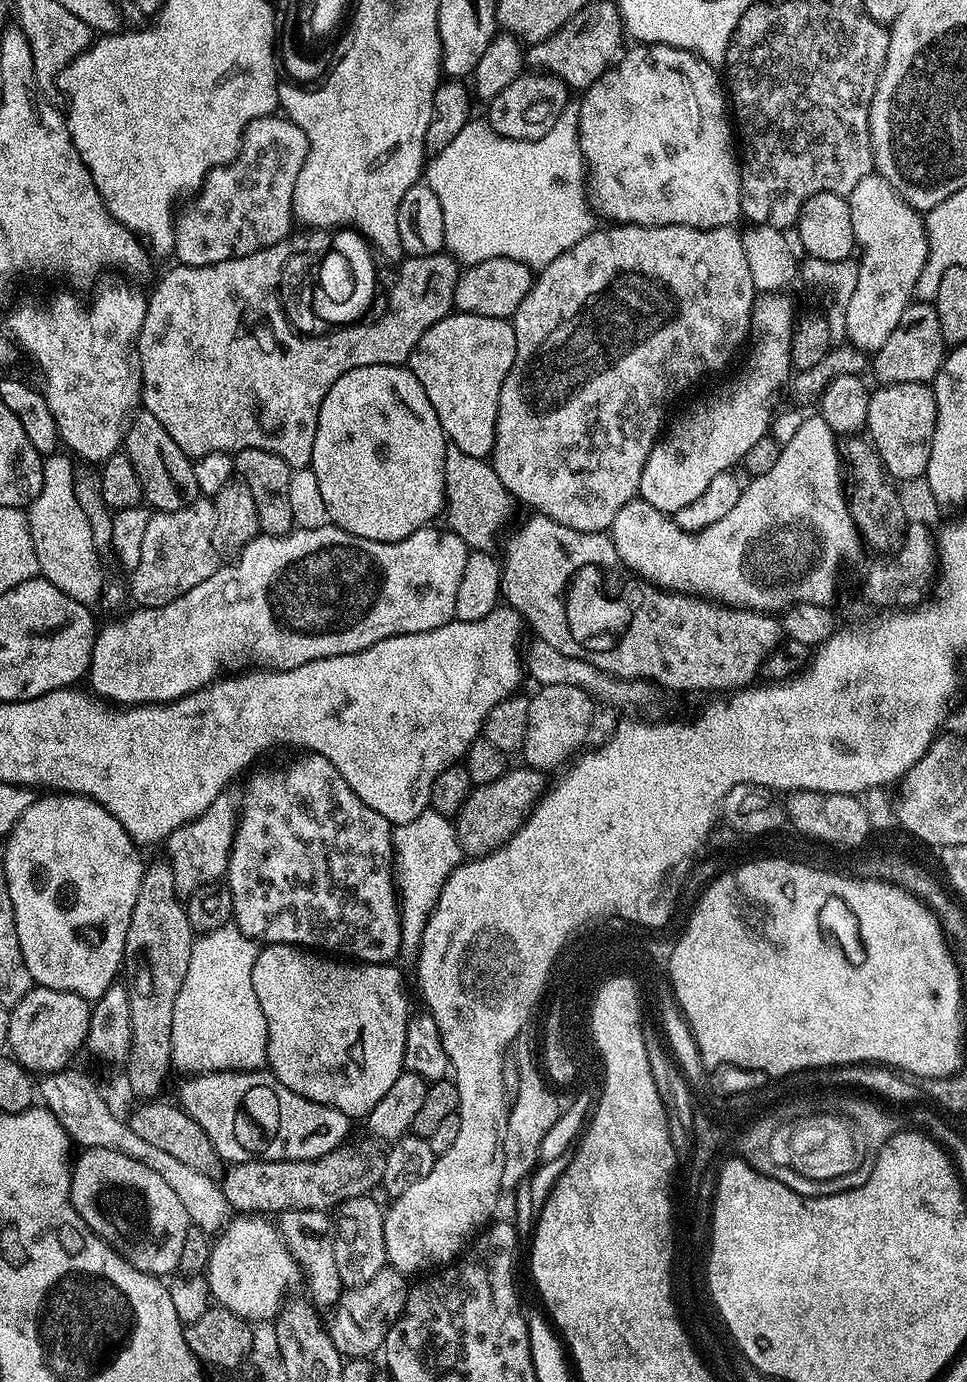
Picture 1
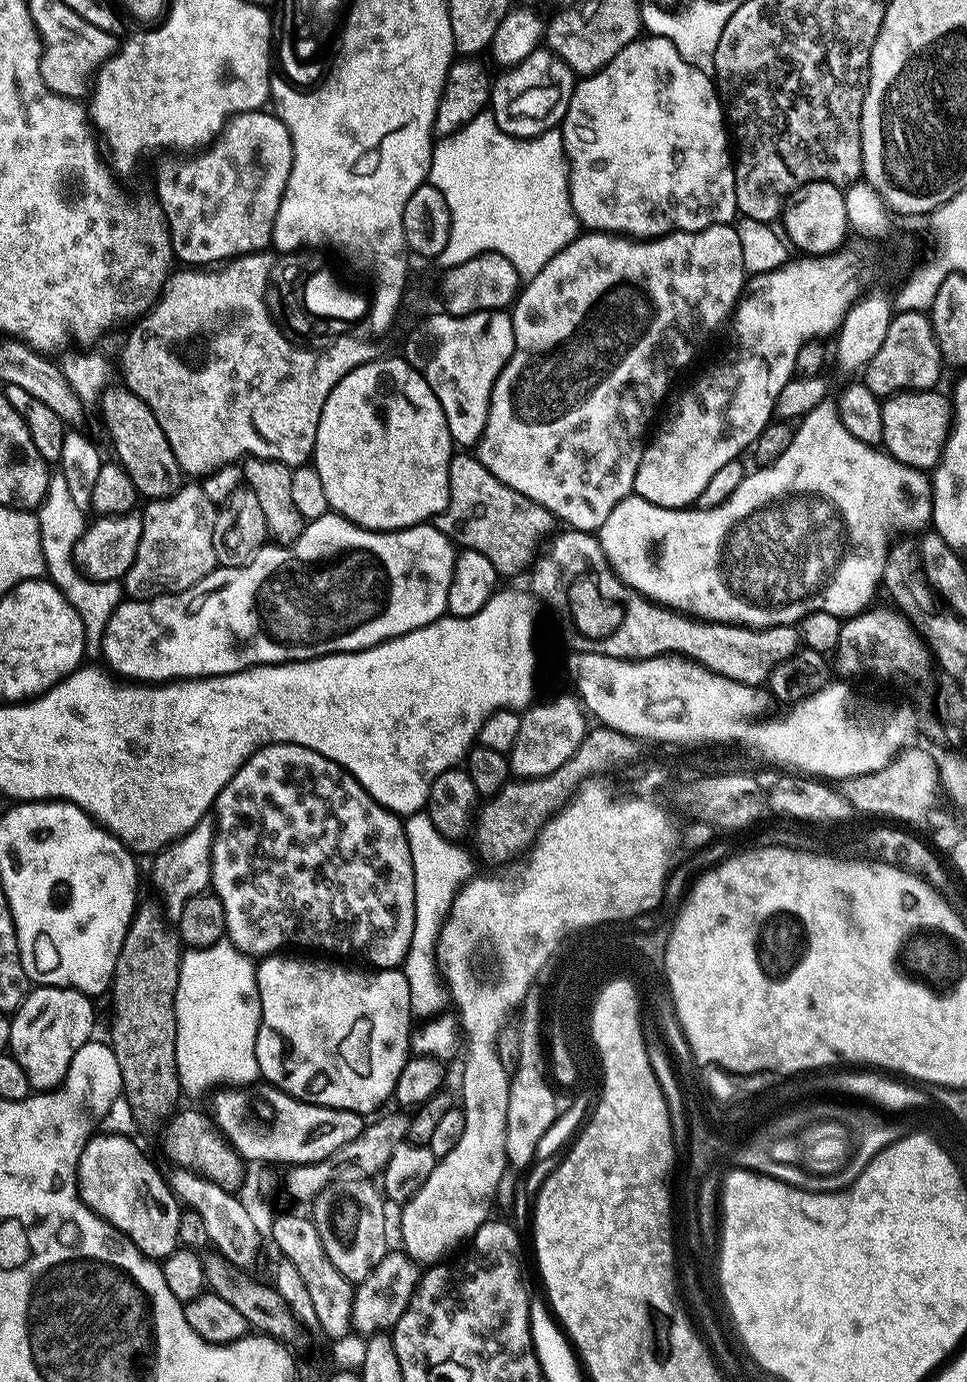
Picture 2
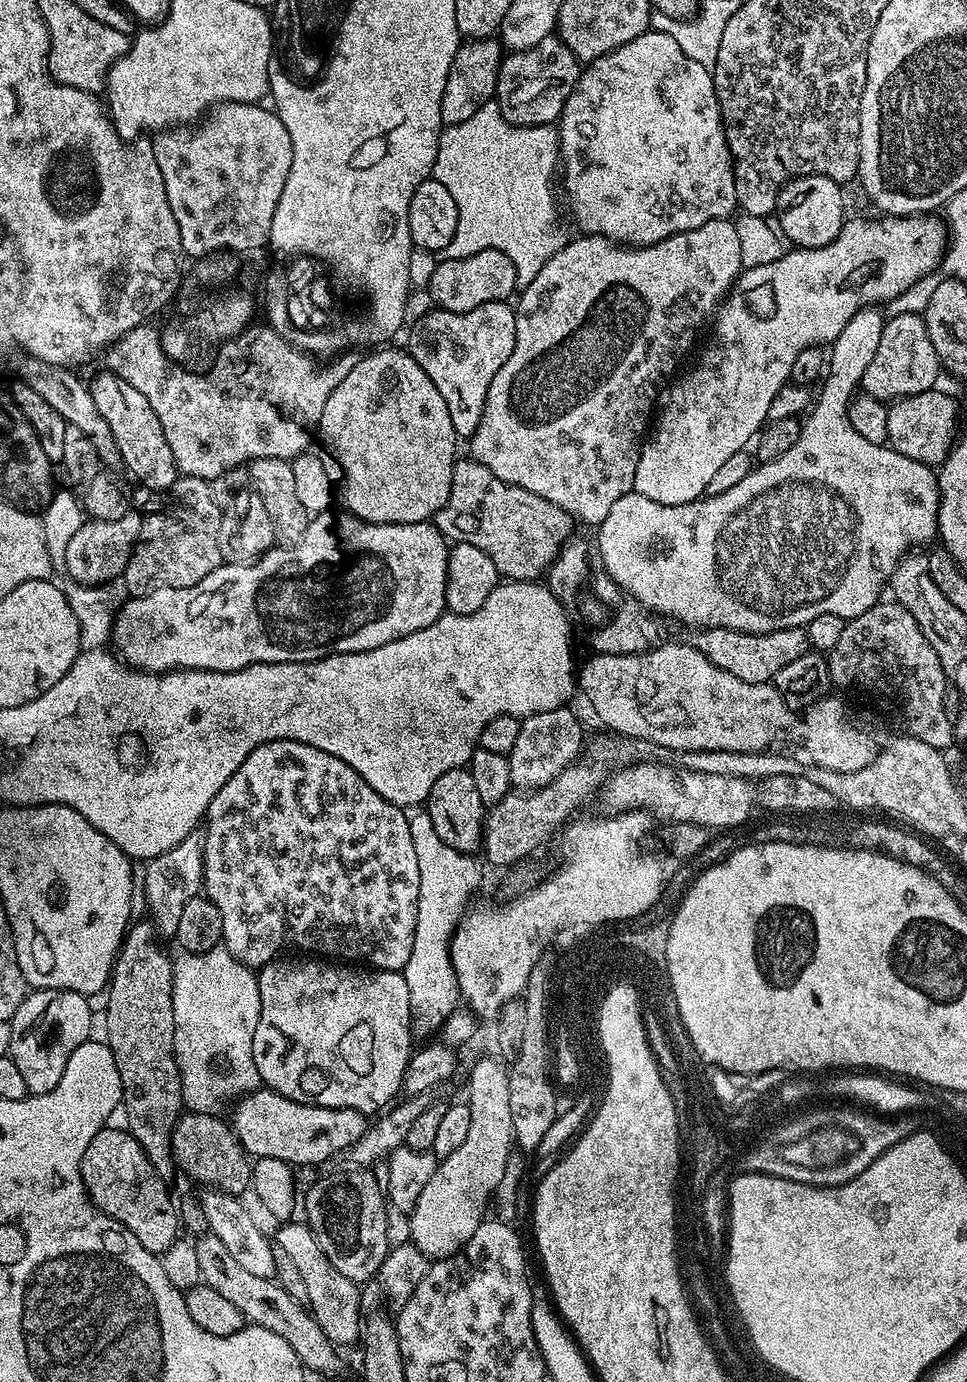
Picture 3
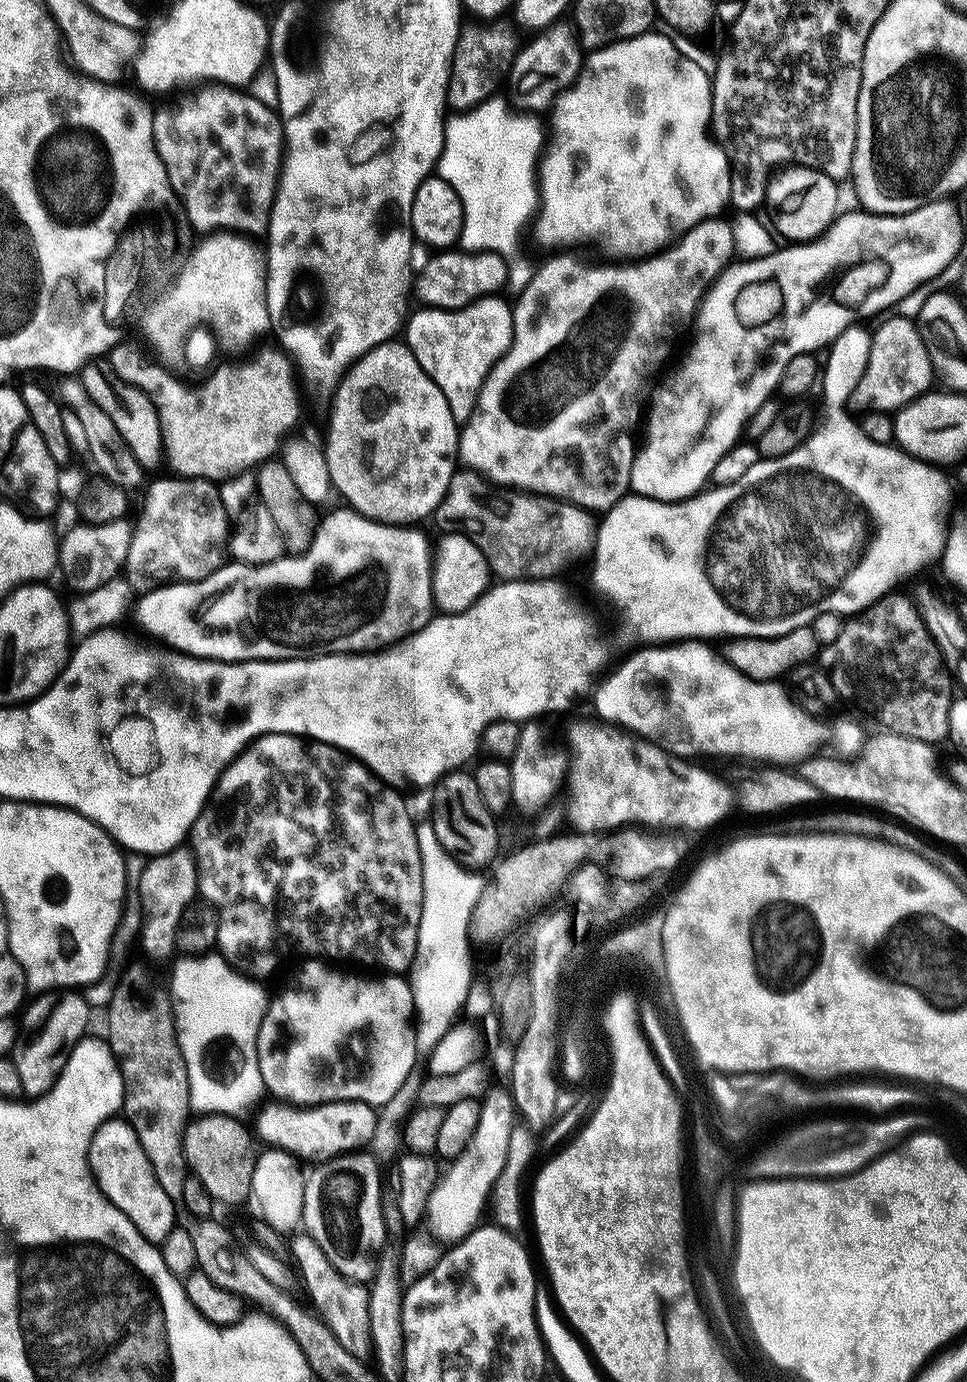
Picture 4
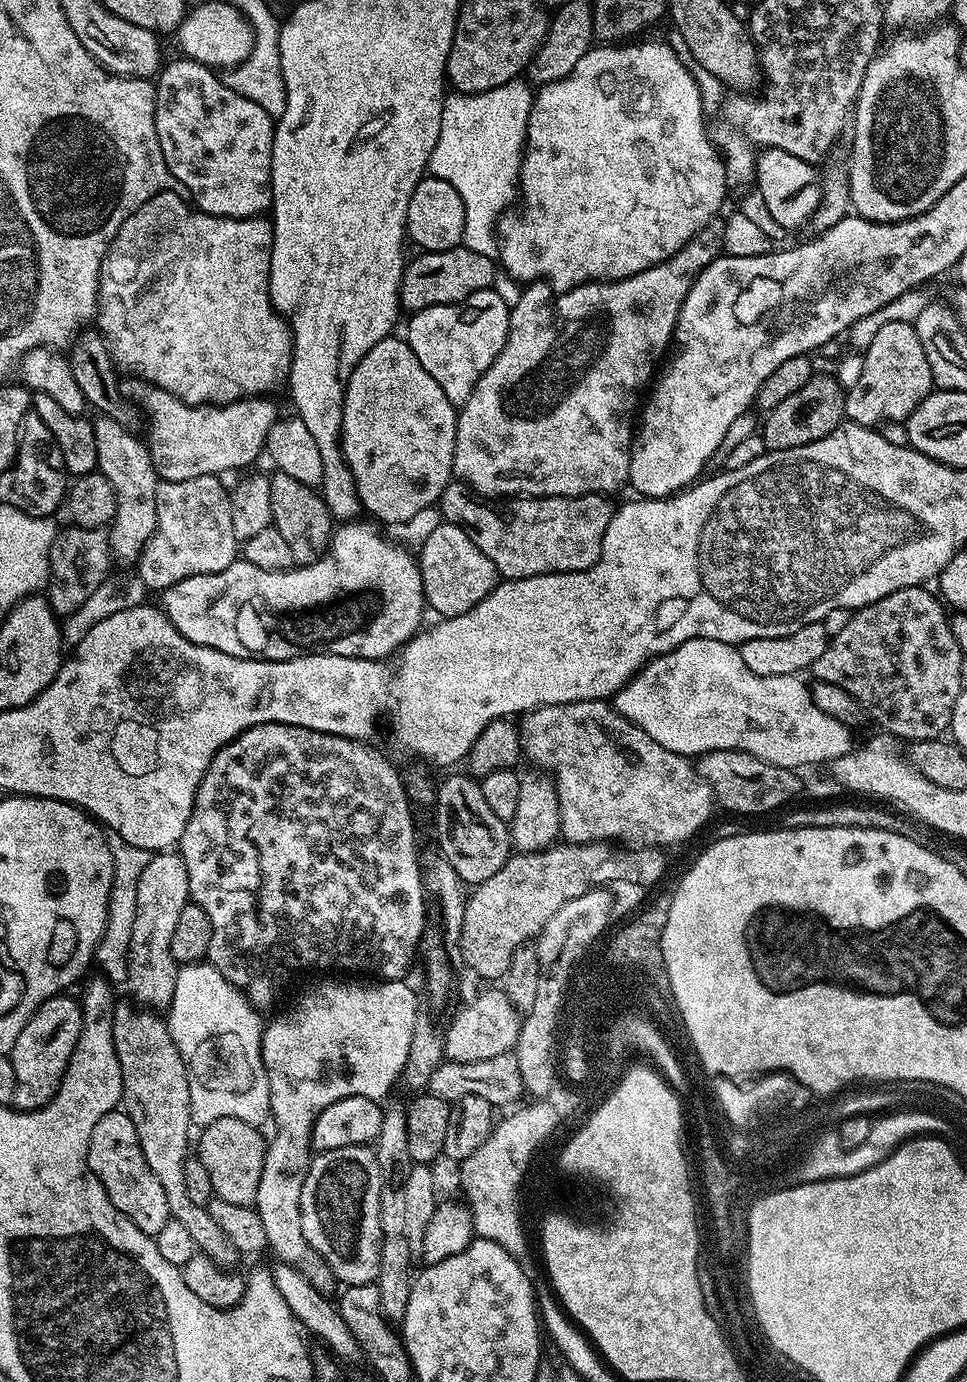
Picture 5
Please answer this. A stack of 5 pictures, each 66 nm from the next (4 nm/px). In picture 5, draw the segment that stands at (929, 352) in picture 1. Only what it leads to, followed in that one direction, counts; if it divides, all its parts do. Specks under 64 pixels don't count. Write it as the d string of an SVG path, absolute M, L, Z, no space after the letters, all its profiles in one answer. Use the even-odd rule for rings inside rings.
M886 322L862 355L862 374L858 374L858 382L850 385L844 398L844 415L851 423L876 428L886 422L907 421L909 414L934 391L930 362L926 362L922 342L918 342L915 324Z

